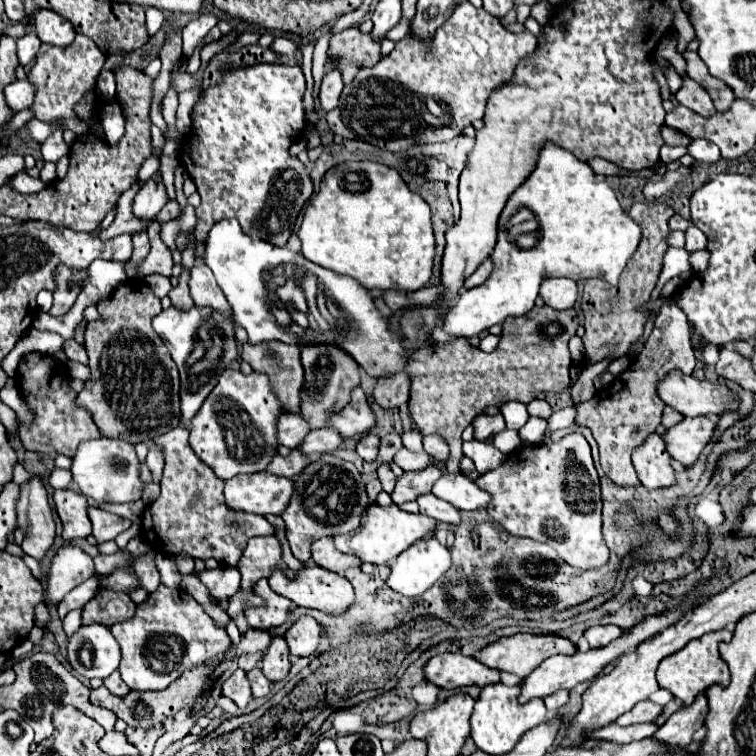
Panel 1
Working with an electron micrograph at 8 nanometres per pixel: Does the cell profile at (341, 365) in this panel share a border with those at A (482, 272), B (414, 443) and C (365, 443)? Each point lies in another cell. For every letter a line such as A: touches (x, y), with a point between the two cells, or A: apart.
A: apart
B: apart
C: apart

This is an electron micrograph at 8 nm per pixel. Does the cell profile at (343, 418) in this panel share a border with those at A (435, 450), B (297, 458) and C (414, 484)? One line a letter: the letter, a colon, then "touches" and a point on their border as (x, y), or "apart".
A: apart
B: apart
C: apart

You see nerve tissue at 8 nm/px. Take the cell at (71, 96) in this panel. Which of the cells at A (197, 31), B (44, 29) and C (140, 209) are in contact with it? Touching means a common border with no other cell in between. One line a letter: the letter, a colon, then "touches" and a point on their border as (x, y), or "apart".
A: apart
B: touches (59, 46)
C: apart

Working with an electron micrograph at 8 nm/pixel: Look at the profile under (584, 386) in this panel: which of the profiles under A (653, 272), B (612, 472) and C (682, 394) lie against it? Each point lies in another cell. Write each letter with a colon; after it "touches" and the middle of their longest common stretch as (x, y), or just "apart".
A: touches (596, 362)
B: touches (587, 399)
C: apart

